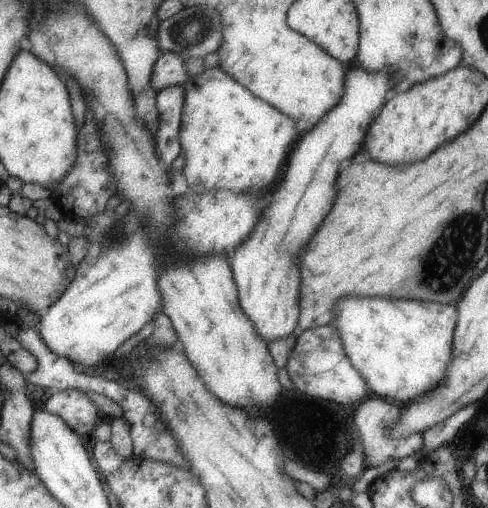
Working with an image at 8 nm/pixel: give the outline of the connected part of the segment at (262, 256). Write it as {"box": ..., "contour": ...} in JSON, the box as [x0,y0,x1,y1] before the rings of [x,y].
{"box":[231,66,393,344],"contour":[[[346,66],[343,97],[297,139],[287,159],[283,179],[271,193],[269,205],[263,209],[243,245],[237,245],[233,251],[231,269],[237,283],[239,305],[267,344],[289,337],[299,327],[299,255],[335,201],[339,163],[351,159],[361,149],[371,119],[376,117],[393,90],[391,69],[371,73],[361,67],[350,69]]]}

